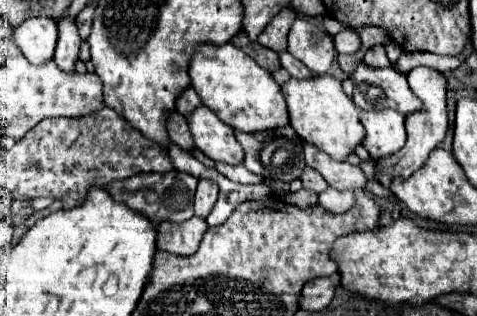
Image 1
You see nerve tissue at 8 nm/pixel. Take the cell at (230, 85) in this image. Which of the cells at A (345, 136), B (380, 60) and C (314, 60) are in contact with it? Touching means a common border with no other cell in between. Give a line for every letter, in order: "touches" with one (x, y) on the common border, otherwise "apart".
A: touches (285, 103)
B: apart
C: apart

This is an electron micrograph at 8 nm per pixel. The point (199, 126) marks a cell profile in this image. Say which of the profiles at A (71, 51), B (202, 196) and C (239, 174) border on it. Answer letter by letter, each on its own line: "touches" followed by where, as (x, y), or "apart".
A: apart
B: apart
C: touches (228, 163)

